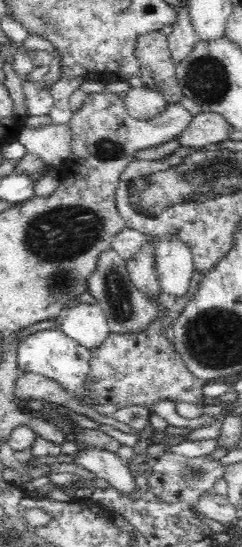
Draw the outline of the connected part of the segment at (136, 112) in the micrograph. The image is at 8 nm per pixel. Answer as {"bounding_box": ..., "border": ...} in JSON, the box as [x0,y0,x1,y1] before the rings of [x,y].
{"bounding_box":[124,86,167,121],"border":[[[145,86],[130,88],[124,93],[124,105],[131,117],[149,121],[165,111],[167,100],[161,92],[149,89]]]}

